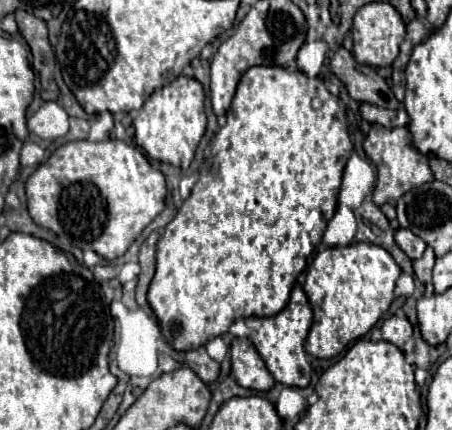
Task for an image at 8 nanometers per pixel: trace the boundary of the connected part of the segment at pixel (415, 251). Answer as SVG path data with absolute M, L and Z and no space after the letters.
M399 228L399 230L395 232L395 242L397 242L397 246L399 246L411 260L421 258L421 256L423 256L423 250L425 250L425 246L427 246L417 234L411 234L411 230L403 230L403 228Z

